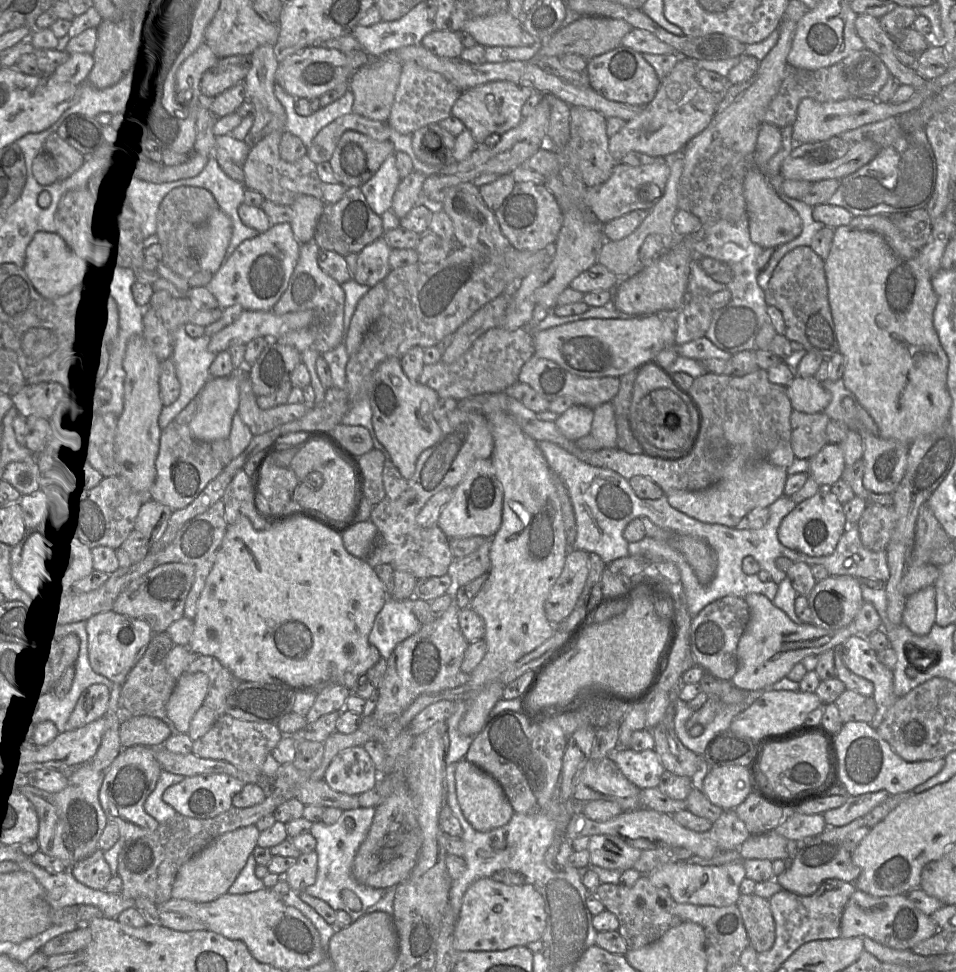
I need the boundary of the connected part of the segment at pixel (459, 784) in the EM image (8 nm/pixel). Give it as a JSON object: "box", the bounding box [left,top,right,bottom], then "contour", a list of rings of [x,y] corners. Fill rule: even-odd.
{"box":[455,760,514,832],"contour":[[[460,760],[455,768],[456,795],[464,817],[480,832],[487,832],[507,824],[514,810],[501,786],[490,774],[467,761]]]}

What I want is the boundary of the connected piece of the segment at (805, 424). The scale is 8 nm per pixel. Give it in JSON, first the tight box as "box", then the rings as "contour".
{"box":[791,411,830,459],"contour":[[[822,411],[813,414],[791,413],[791,445],[796,458],[810,459],[827,443],[826,428],[830,418]]]}

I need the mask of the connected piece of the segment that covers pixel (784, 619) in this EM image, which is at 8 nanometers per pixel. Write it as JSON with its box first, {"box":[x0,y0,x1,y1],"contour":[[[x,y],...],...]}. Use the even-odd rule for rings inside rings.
{"box":[731,593,858,690],"contour":[[[751,593],[744,599],[749,608],[749,621],[737,645],[737,671],[731,678],[739,689],[765,690],[786,677],[804,657],[835,649],[850,636],[858,634],[853,622],[835,630],[812,623],[796,624],[763,594]]]}

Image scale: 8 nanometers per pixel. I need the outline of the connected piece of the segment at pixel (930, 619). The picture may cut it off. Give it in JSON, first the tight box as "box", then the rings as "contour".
{"box":[903,585,936,635],"contour":[[[934,585],[927,586],[914,594],[908,596],[903,612],[903,624],[916,635],[927,635],[936,619],[936,591]]]}

